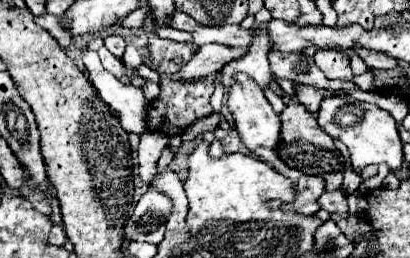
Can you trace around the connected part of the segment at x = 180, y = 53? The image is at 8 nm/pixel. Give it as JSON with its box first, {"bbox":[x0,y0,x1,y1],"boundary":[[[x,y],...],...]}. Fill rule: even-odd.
{"bbox":[144,23,198,75],"boundary":[[[146,23],[144,31],[150,39],[150,61],[148,65],[160,75],[176,75],[198,51],[194,43],[178,43],[178,41],[162,41],[154,35],[154,25]]]}

